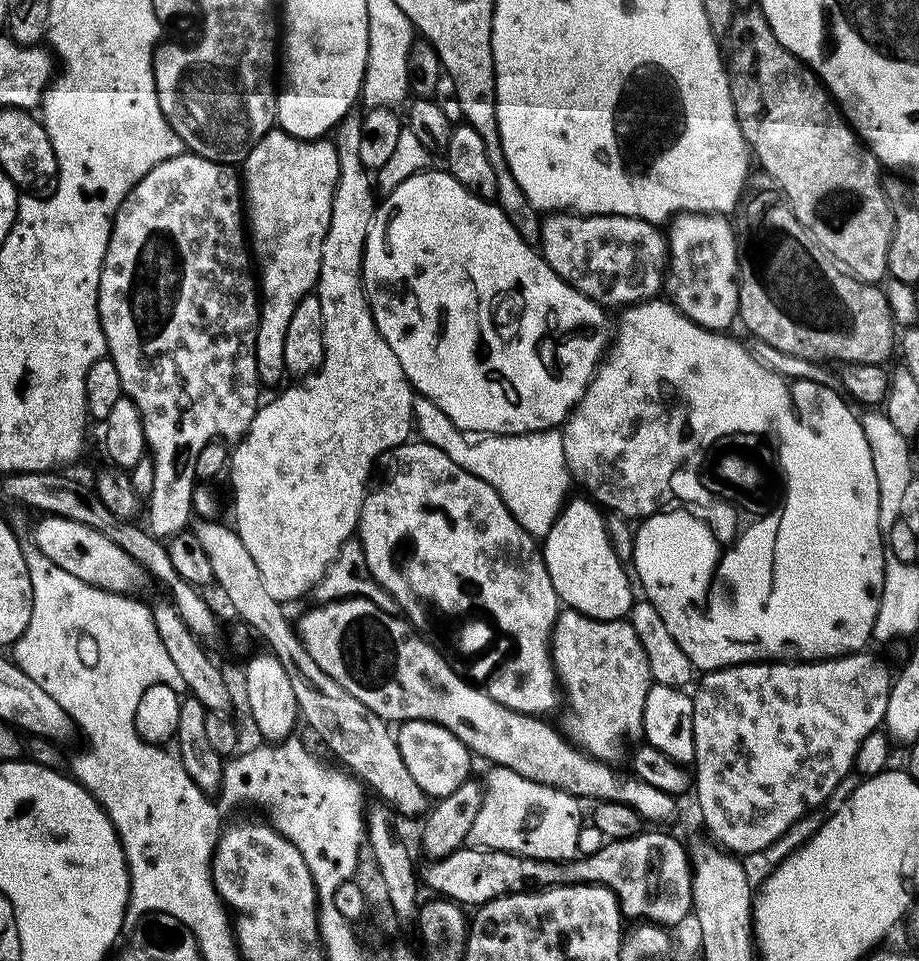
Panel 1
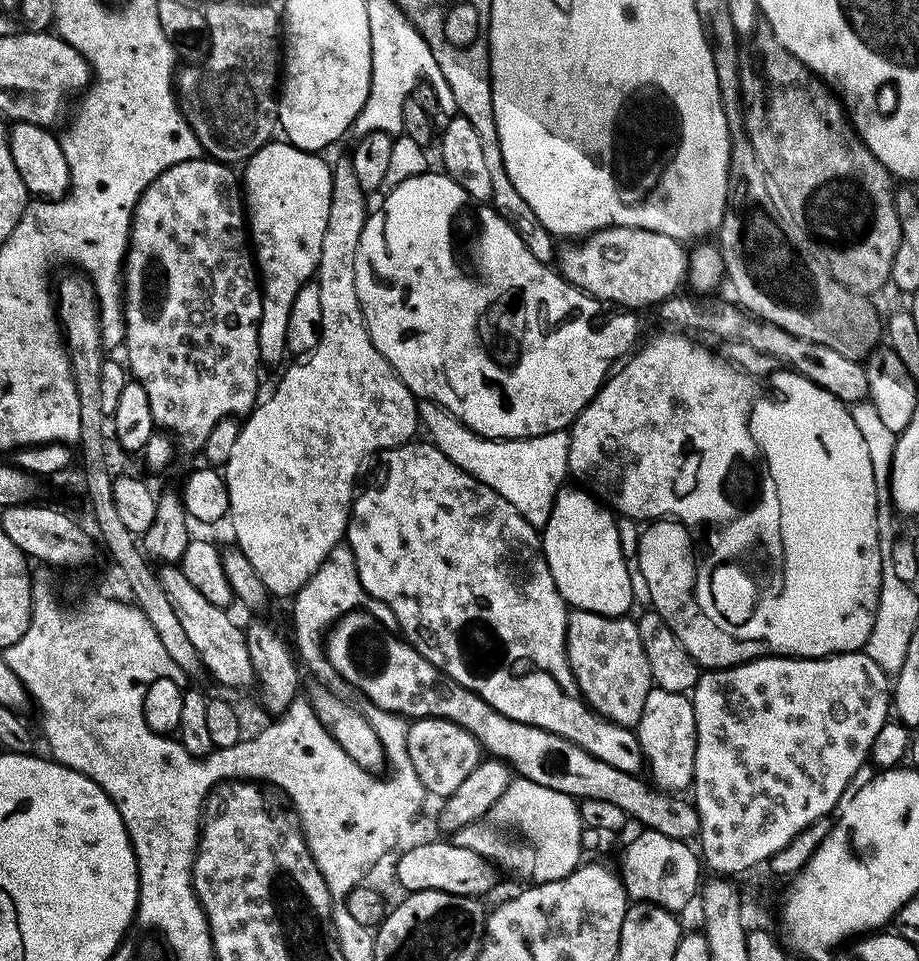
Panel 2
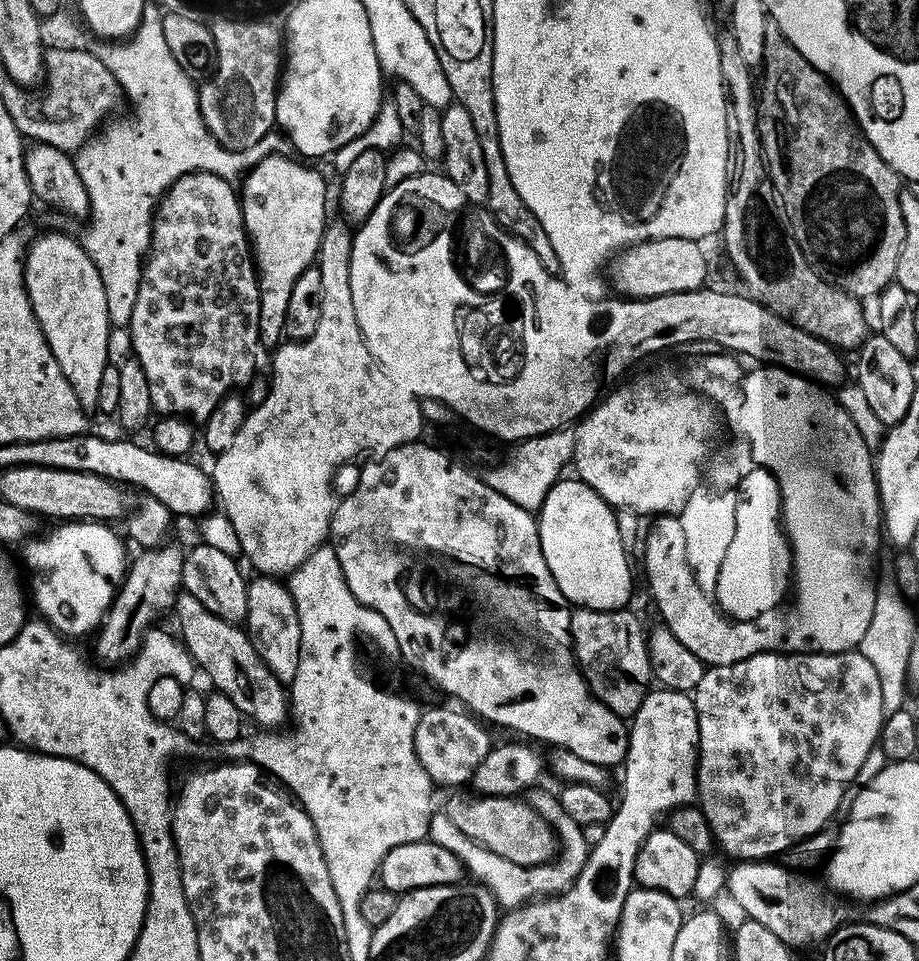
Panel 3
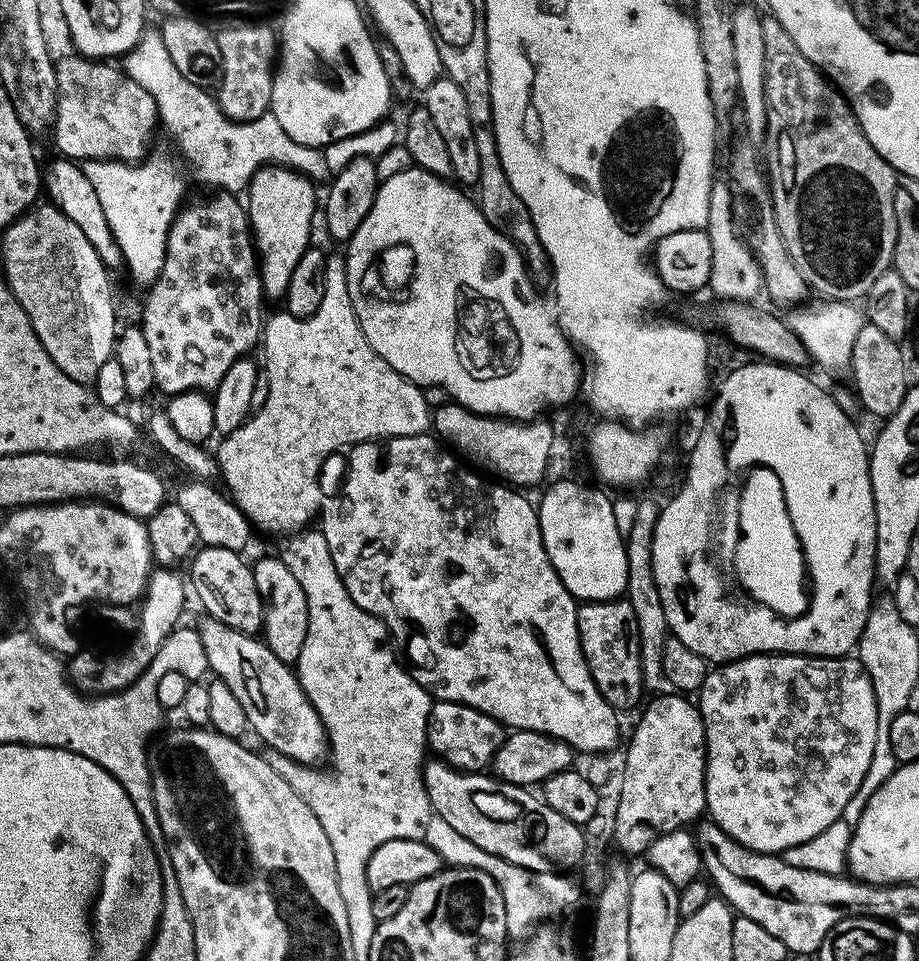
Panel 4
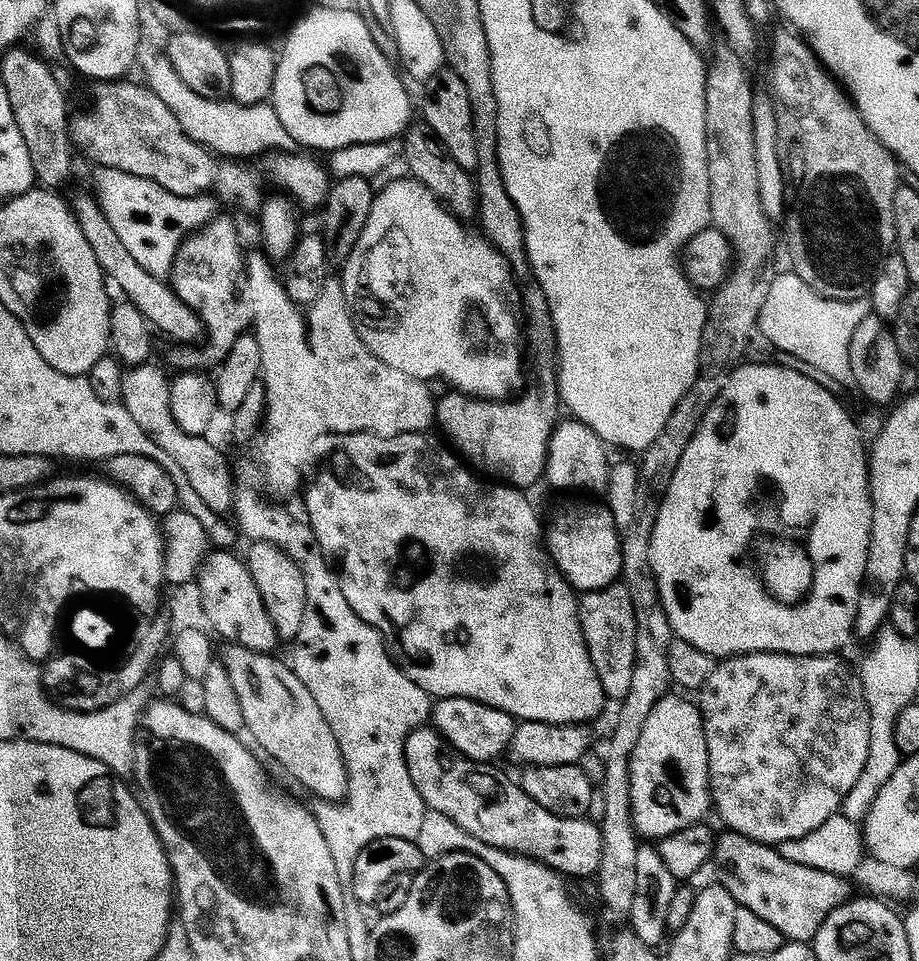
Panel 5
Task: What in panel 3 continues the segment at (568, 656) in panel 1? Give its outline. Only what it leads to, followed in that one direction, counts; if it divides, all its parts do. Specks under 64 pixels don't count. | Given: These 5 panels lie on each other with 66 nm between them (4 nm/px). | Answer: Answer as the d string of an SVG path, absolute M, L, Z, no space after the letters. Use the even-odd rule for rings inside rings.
M627 607L613 612L576 608L568 629L572 631L576 663L597 700L621 718L631 718L646 695L644 679L649 679L646 632L640 629L641 617Z

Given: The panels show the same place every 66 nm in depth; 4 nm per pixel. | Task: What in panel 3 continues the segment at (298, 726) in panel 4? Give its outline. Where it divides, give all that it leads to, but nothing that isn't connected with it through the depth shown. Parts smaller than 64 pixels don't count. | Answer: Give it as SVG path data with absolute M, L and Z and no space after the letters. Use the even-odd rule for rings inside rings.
M181 591L176 597L174 613L180 623L179 639L188 650L188 655L198 665L201 673L212 679L217 693L224 693L232 700L237 710L248 720L260 724L261 729L276 730L290 716L290 700L285 685L266 666L266 662L254 650L247 631L243 627L226 622L206 610L198 598Z

